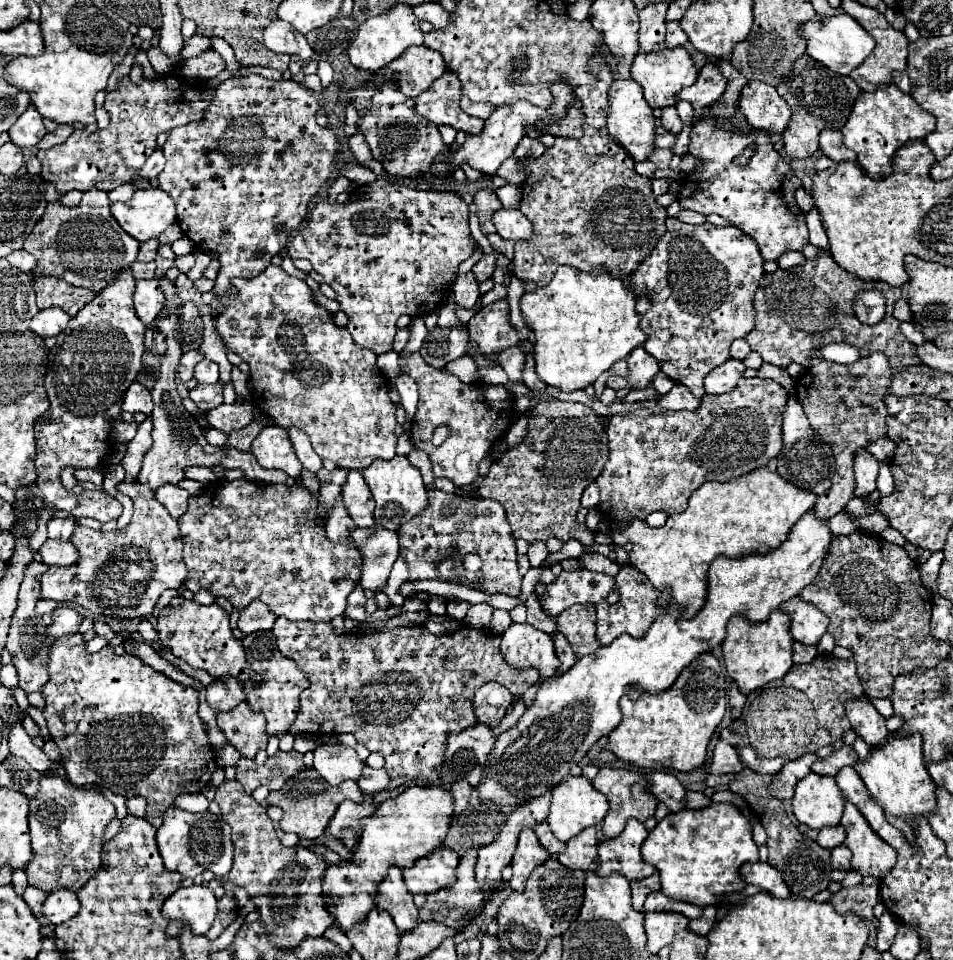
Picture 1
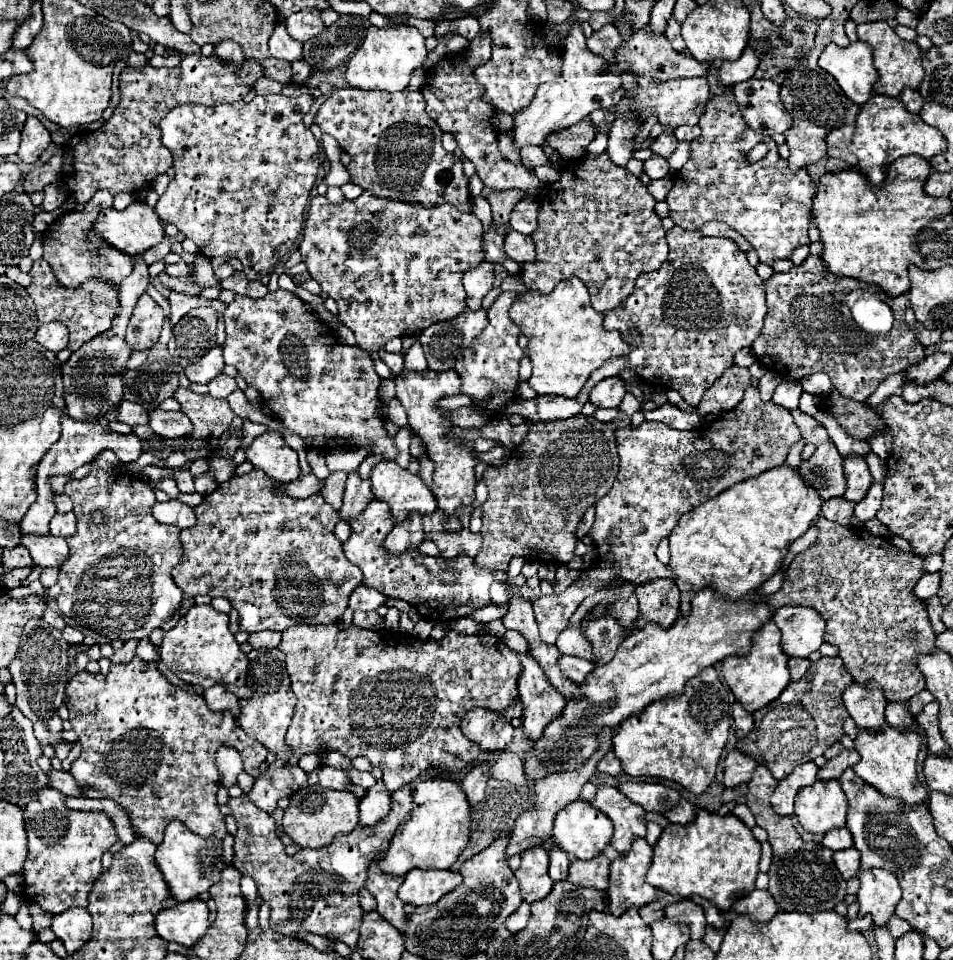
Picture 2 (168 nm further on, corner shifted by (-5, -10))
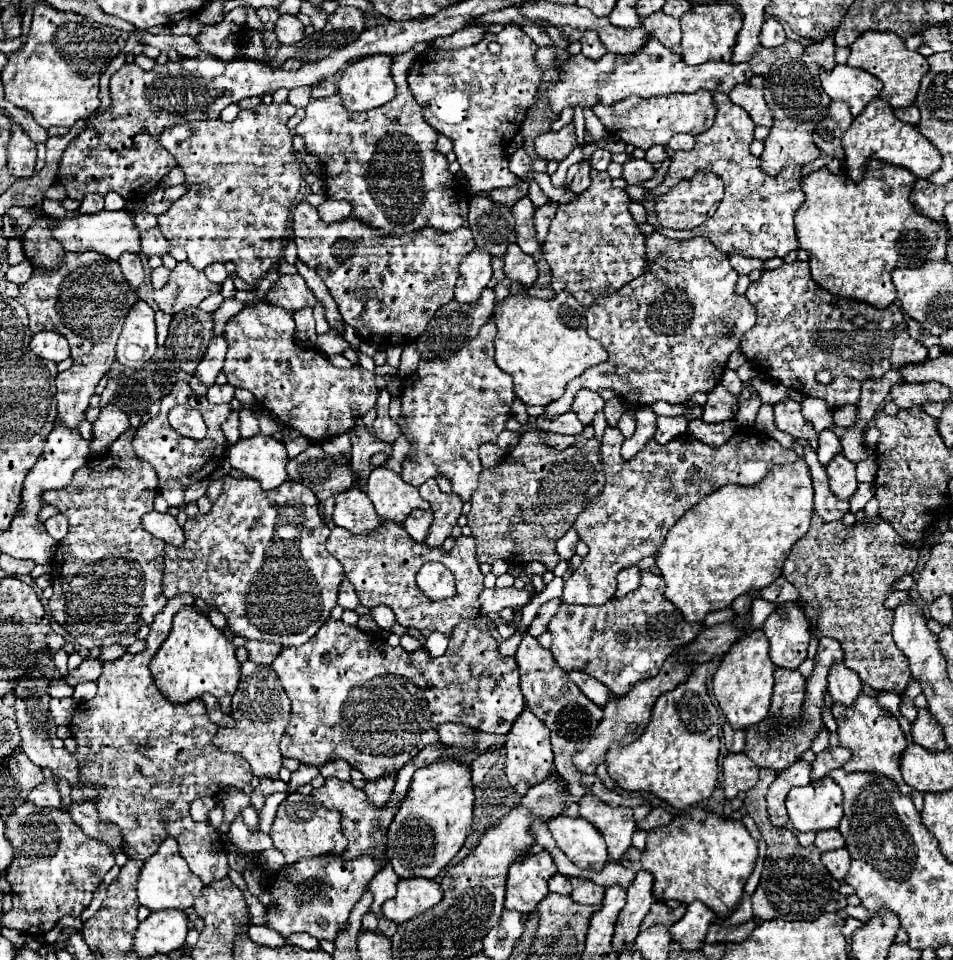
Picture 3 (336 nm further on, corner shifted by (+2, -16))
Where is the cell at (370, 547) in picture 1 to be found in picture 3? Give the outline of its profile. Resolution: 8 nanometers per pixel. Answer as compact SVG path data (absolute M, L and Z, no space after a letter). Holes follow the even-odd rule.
M412 510L410 512L410 516L404 522L404 528L408 530L408 534L414 542L422 542L426 538L432 518L434 516L432 516L430 510Z

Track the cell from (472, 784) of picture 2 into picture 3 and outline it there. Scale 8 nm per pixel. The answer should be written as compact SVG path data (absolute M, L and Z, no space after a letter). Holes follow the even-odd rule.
M494 750L494 752L484 752L484 754L480 754L480 756L472 762L472 784L474 784L474 786L482 782L482 778L484 778L486 772L496 764L496 760L498 760L498 750Z

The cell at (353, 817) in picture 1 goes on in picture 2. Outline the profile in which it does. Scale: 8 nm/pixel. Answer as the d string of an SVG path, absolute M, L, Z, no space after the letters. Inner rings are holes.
M379 780L359 802L359 826L375 828L377 822L381 822L391 810L391 796L383 786L383 780Z

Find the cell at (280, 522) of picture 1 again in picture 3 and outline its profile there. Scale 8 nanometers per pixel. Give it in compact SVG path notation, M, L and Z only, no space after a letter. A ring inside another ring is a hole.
M226 476L224 486L222 486L222 494L214 502L212 510L208 514L198 514L196 518L186 520L184 534L186 534L186 542L182 546L166 544L166 548L164 548L164 580L162 580L162 584L164 584L166 598L174 598L176 594L184 594L184 592L192 594L196 598L202 598L208 606L214 606L218 612L222 612L226 616L228 626L236 636L242 636L246 640L274 642L280 646L300 646L300 644L308 642L310 636L314 636L318 632L318 628L330 618L330 610L336 606L338 586L340 586L340 580L344 578L344 572L342 572L342 566L338 564L338 560L332 558L330 552L326 550L326 540L330 536L330 528L324 524L324 520L318 512L318 498L306 486L286 480L280 488L262 490L260 484L252 478L236 480L232 476Z

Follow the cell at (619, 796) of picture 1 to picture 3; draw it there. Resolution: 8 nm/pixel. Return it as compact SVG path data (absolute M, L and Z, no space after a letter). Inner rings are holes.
M596 796L580 798L578 806L580 816L604 836L610 858L620 860L620 856L632 846L632 834L636 832L632 808L614 808L596 800Z

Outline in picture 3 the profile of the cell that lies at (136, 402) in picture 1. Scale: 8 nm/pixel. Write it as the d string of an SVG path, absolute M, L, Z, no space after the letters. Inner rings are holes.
M112 404L100 408L98 420L92 424L90 452L92 454L100 454L102 450L106 450L128 428L130 428L128 414L124 414L120 408L116 408Z

